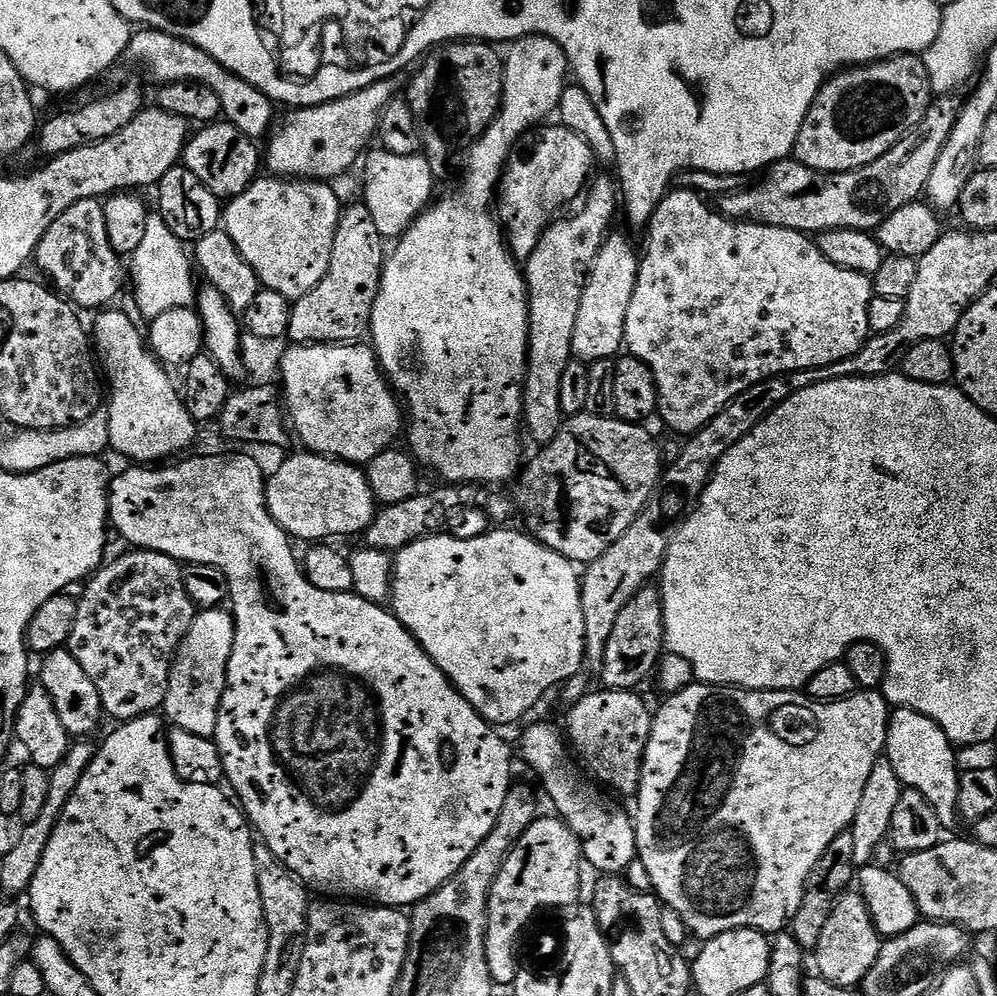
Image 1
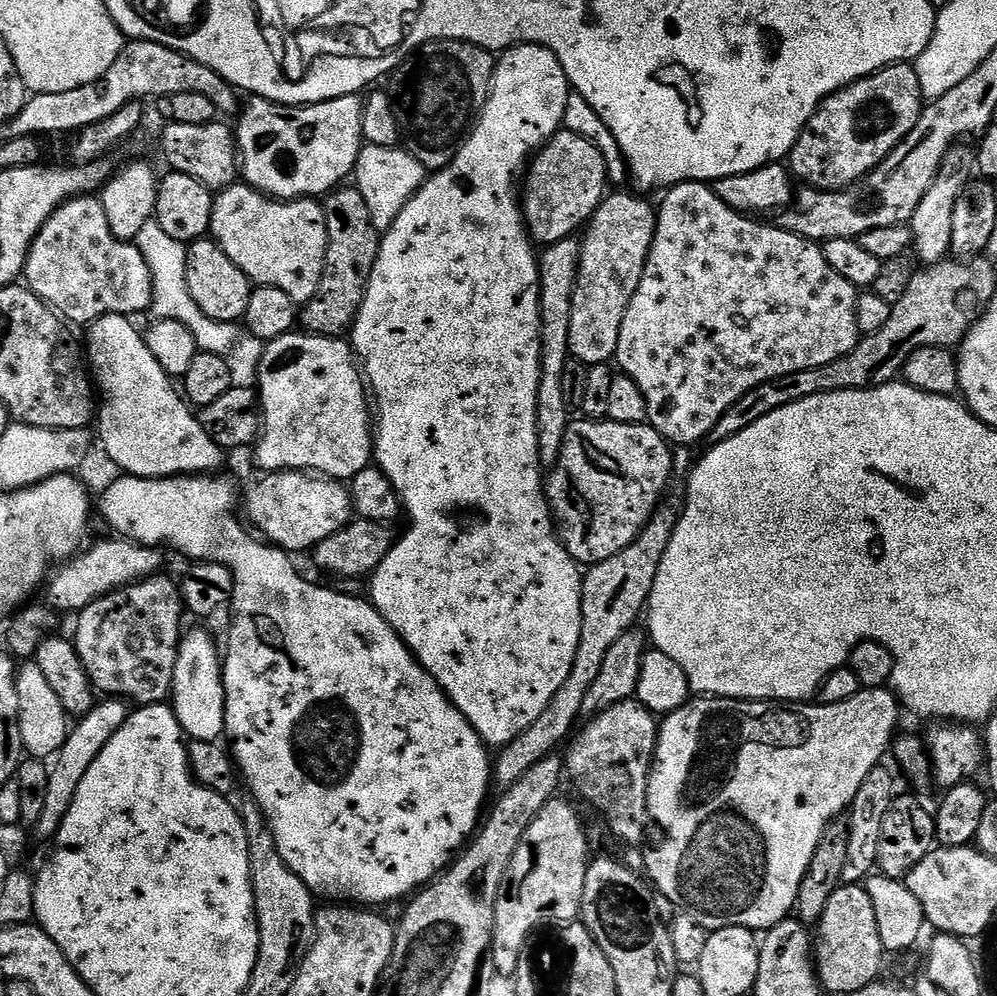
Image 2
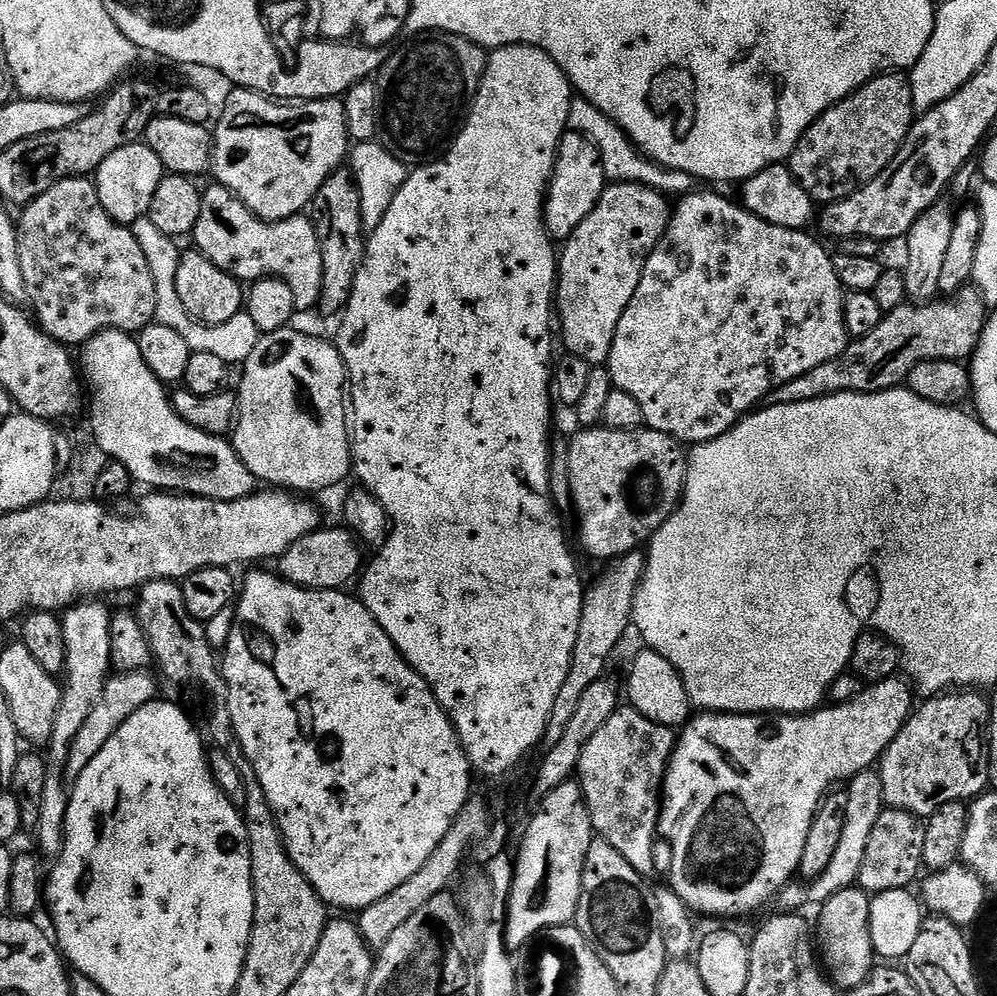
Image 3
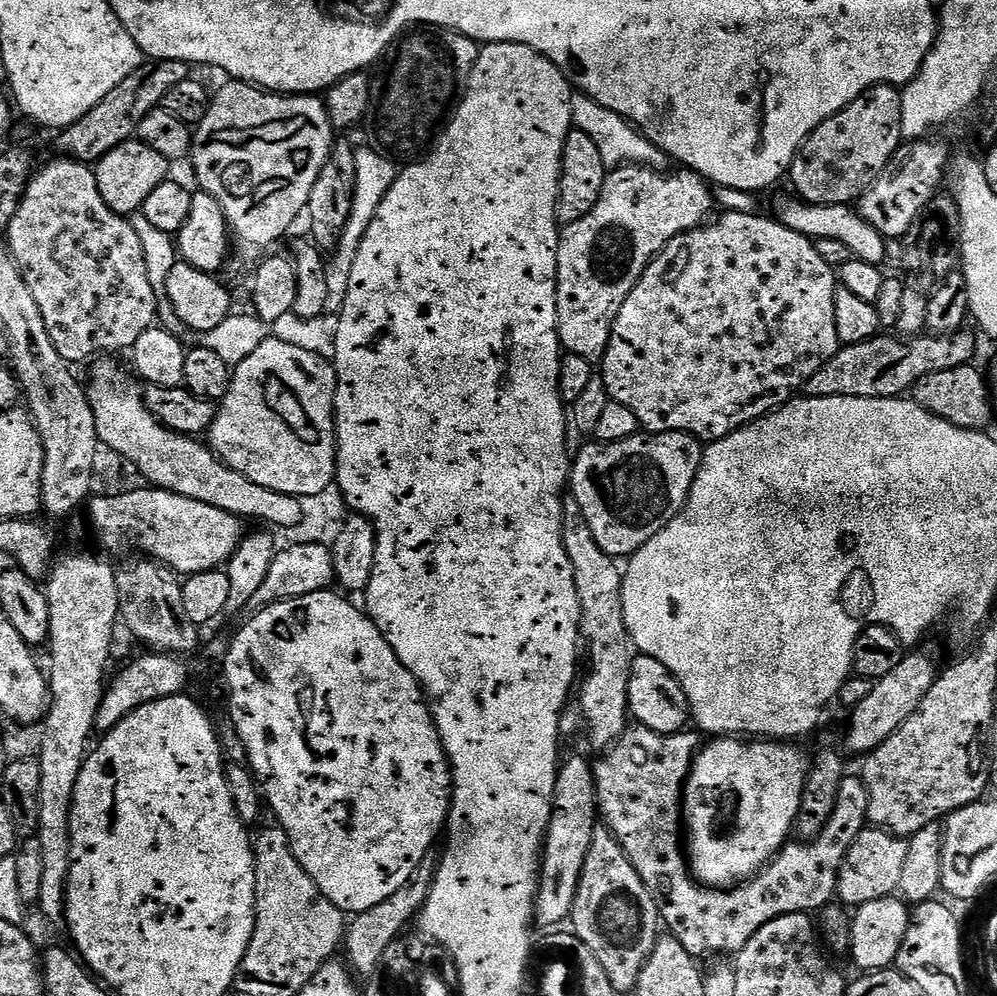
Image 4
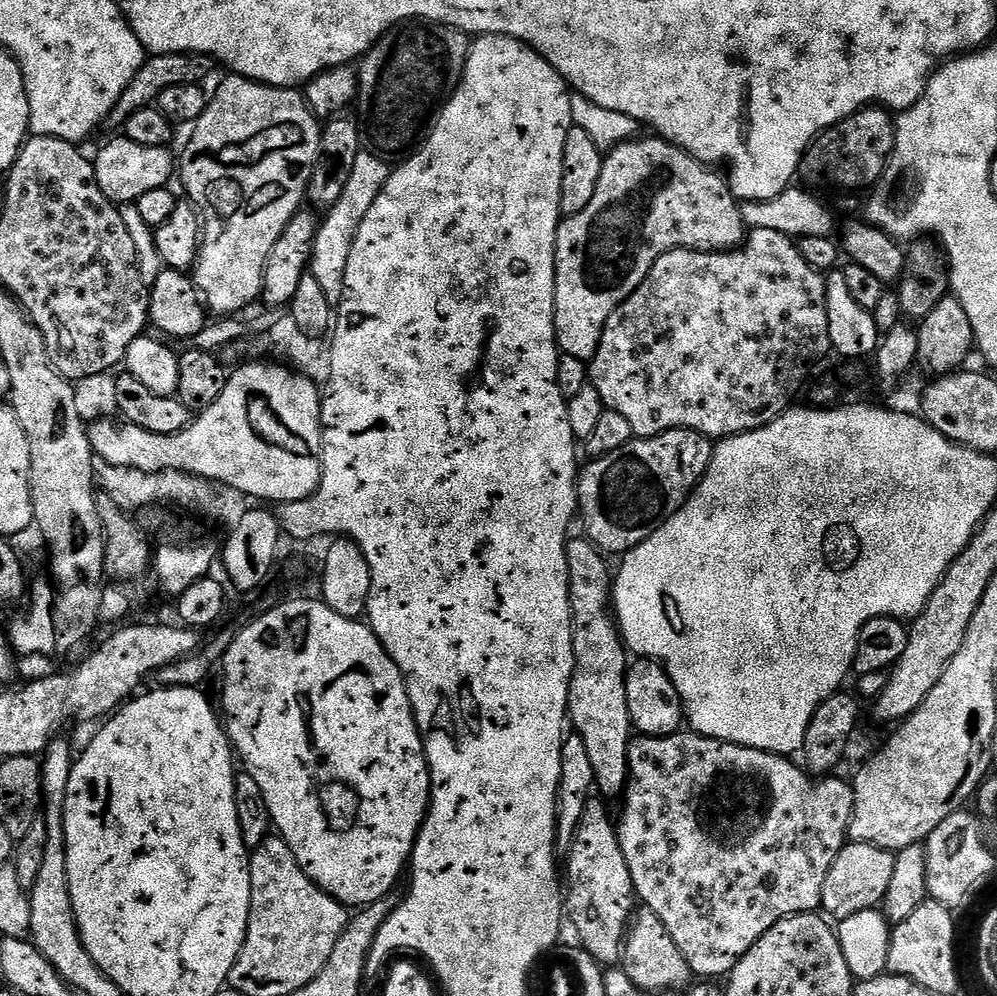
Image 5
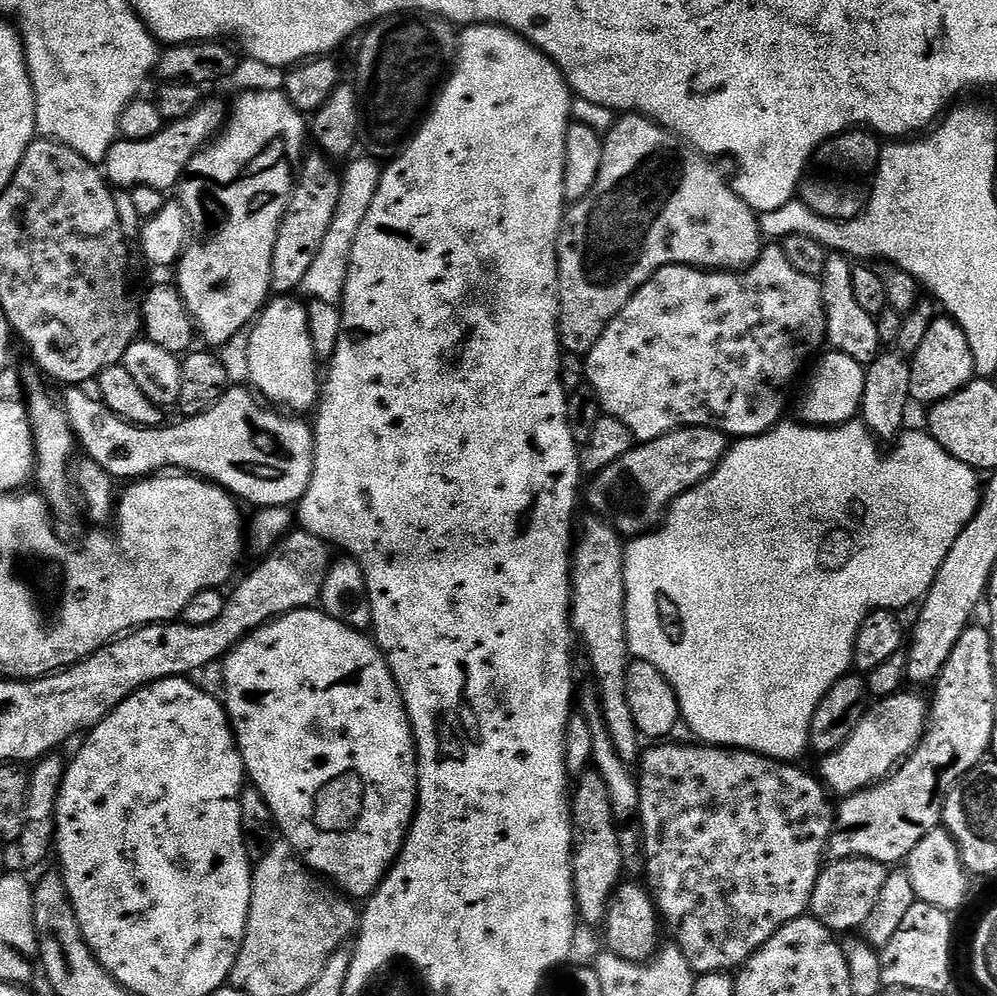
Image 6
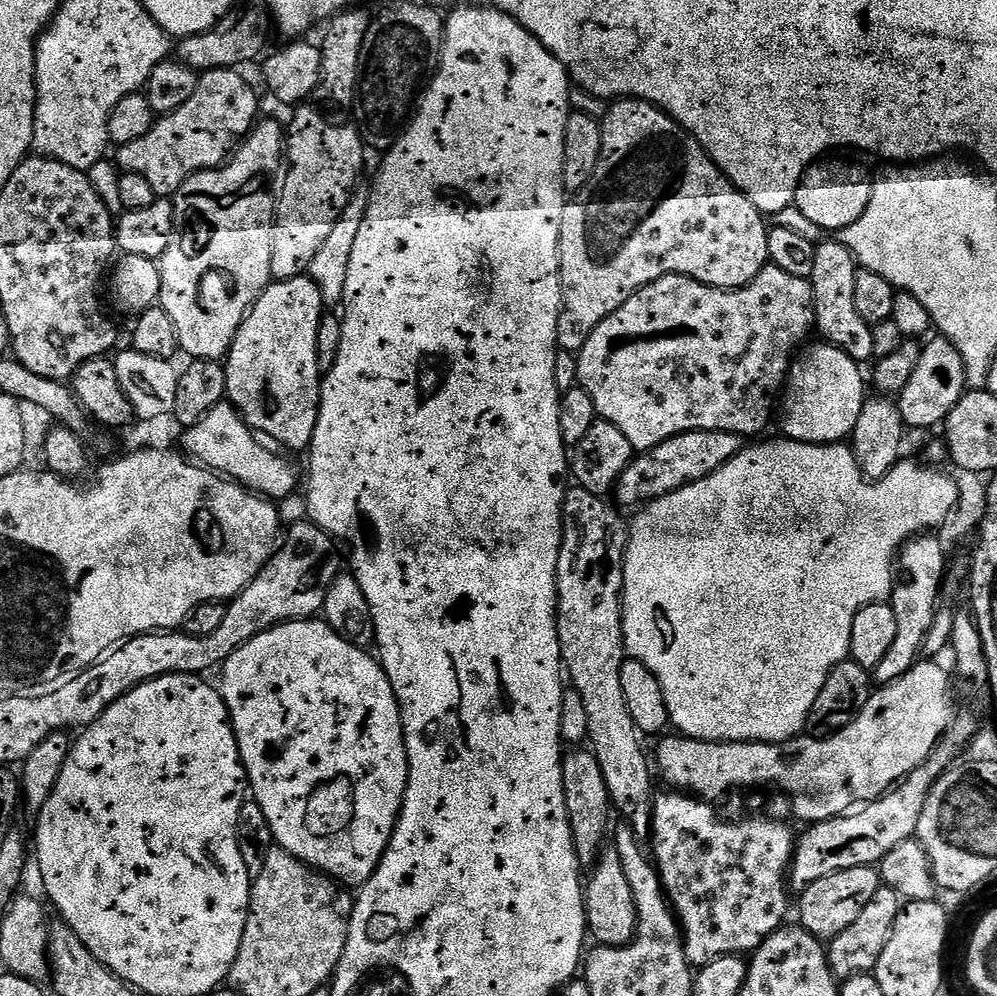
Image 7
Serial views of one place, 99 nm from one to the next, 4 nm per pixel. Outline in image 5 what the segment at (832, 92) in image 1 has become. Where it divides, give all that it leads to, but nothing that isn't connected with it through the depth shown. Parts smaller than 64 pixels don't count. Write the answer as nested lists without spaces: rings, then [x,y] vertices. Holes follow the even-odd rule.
[[[869,106],[867,108],[860,108],[853,116],[847,116],[845,120],[842,122],[838,122],[835,126],[832,128],[827,128],[825,132],[820,133],[819,136],[816,137],[815,140],[813,140],[810,147],[807,148],[804,152],[804,156],[802,159],[800,159],[800,170],[798,173],[799,179],[802,181],[809,189],[812,190],[820,190],[816,188],[848,188],[844,190],[858,190],[854,188],[864,188],[867,186],[867,184],[872,184],[875,182],[876,179],[879,178],[880,175],[884,172],[884,167],[889,167],[890,164],[890,157],[893,155],[894,149],[896,146],[896,126],[894,123],[894,116],[889,109],[883,107],[883,106]]]

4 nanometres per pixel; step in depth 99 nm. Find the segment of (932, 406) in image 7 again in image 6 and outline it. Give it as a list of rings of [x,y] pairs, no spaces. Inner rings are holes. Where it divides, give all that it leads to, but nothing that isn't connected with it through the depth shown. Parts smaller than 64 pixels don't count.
[[[937,318],[926,333],[922,346],[910,358],[910,397],[923,406],[931,406],[940,400],[950,398],[962,386],[966,386],[977,375],[978,357],[970,350],[970,342],[956,321],[951,318]]]

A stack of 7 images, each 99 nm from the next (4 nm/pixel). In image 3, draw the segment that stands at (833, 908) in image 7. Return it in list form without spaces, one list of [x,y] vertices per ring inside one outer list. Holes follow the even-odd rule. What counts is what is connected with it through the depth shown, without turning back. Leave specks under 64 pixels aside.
[[[888,808],[878,818],[874,831],[870,833],[870,843],[866,845],[866,858],[862,858],[859,887],[869,894],[911,889],[916,875],[924,868],[922,846],[926,843],[925,821],[906,810]]]

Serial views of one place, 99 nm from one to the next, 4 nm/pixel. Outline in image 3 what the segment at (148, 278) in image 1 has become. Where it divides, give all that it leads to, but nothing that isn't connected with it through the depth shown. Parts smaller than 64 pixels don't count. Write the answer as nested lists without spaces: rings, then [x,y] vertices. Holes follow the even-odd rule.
[[[147,218],[131,225],[131,230],[134,238],[138,238],[138,246],[142,246],[142,254],[146,254],[146,262],[150,262],[150,274],[154,274],[155,323],[170,326],[170,330],[178,330],[178,334],[186,338],[186,346],[190,346],[193,353],[215,354],[230,366],[243,365],[244,361],[250,358],[250,354],[254,354],[254,346],[258,346],[262,335],[258,326],[254,326],[247,310],[234,314],[234,318],[230,318],[230,322],[222,326],[199,324],[186,310],[186,306],[182,306],[182,298],[178,298],[178,262],[182,251],[181,245],[176,245],[179,243],[173,237],[162,234],[162,230],[158,230],[158,226],[154,226],[154,222]]]

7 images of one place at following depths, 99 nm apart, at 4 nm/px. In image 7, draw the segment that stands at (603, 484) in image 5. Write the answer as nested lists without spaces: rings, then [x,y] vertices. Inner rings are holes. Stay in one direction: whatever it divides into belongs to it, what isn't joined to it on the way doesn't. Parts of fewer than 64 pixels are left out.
[[[702,430],[701,432],[678,434],[658,446],[654,446],[649,452],[637,455],[630,461],[626,470],[622,470],[622,474],[616,480],[614,497],[616,496],[617,501],[615,500],[615,503],[621,509],[639,509],[649,500],[657,500],[659,496],[676,492],[687,484],[693,484],[714,474],[714,470],[718,470],[723,464],[730,462],[730,458],[737,456],[745,446],[745,437],[736,436],[733,432]]]

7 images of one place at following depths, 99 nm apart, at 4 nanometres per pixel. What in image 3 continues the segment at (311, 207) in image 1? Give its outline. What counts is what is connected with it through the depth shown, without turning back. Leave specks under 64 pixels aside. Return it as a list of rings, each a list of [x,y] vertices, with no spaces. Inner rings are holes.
[[[209,183],[209,188],[205,187],[202,192],[202,214],[198,214],[198,226],[192,231],[191,239],[196,240],[194,244],[195,251],[201,252],[206,258],[210,258],[210,262],[214,262],[214,266],[218,266],[222,270],[226,270],[231,276],[235,276],[241,282],[255,282],[258,280],[274,279],[286,282],[286,286],[290,286],[290,291],[294,294],[294,302],[296,303],[297,313],[304,314],[311,308],[315,309],[320,303],[320,295],[322,294],[322,250],[318,242],[318,234],[316,233],[316,225],[312,223],[307,215],[301,214],[291,216],[285,220],[263,220],[258,218],[251,210],[236,197],[229,188],[223,188],[221,184]]]

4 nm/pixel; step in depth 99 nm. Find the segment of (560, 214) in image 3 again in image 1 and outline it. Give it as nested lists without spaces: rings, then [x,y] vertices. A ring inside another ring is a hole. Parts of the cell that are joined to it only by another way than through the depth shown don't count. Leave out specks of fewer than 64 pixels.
[[[537,127],[517,142],[500,177],[498,219],[506,229],[506,243],[512,255],[520,262],[527,262],[534,254],[542,234],[557,219],[556,211],[571,200],[579,201],[594,176],[590,145],[572,129],[548,127]]]

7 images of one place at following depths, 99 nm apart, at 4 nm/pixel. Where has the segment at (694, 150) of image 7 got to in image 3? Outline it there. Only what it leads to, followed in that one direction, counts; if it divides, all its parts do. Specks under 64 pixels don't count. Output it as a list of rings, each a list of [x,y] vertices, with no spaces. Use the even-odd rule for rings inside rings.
[[[609,183],[598,206],[590,210],[586,222],[582,222],[582,226],[578,226],[578,230],[574,230],[574,234],[563,241],[558,256],[554,308],[558,313],[558,336],[564,339],[563,351],[567,355],[582,358],[582,362],[593,366],[607,365],[610,350],[614,346],[614,334],[618,334],[618,322],[622,322],[622,314],[626,314],[626,306],[630,306],[630,298],[634,298],[634,290],[638,290],[642,270],[664,237],[669,219],[669,197],[644,185]]]

